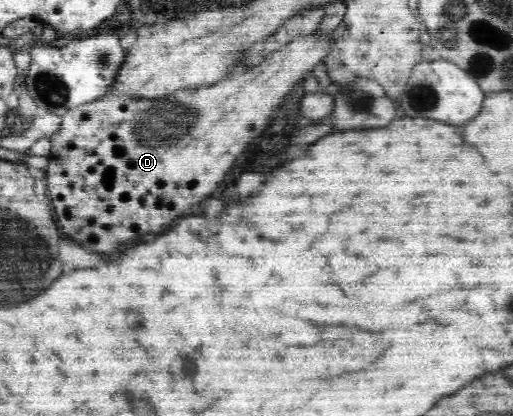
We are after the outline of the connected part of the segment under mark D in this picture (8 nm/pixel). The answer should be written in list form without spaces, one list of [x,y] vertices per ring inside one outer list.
[[[316,31],[312,35],[308,35],[308,37],[298,37],[298,39],[294,39],[291,43],[284,45],[286,49],[282,49],[280,53],[278,53],[278,50],[273,51],[270,55],[266,56],[265,61],[254,66],[254,69],[248,69],[245,73],[238,74],[236,79],[226,77],[224,81],[219,81],[216,85],[208,84],[202,87],[202,89],[179,88],[178,91],[171,92],[170,95],[158,96],[156,98],[134,98],[134,96],[130,98],[128,95],[116,92],[115,94],[107,94],[100,99],[68,110],[62,116],[62,123],[58,131],[45,135],[51,143],[51,153],[47,156],[49,164],[45,170],[46,193],[51,201],[52,209],[57,215],[62,235],[83,245],[94,253],[105,255],[109,254],[110,251],[116,251],[118,247],[122,247],[122,243],[137,242],[138,239],[149,237],[153,234],[160,234],[161,231],[166,231],[167,227],[172,226],[182,215],[191,213],[194,207],[198,207],[202,199],[206,199],[218,187],[218,183],[230,171],[230,167],[234,165],[236,157],[244,151],[244,147],[254,137],[258,137],[264,129],[267,129],[266,125],[268,125],[272,113],[284,101],[284,97],[292,89],[292,85],[296,81],[300,82],[302,77],[304,77],[304,73],[312,71],[321,62],[323,57],[327,55],[327,51],[331,47],[330,39],[331,33],[317,35]]]

